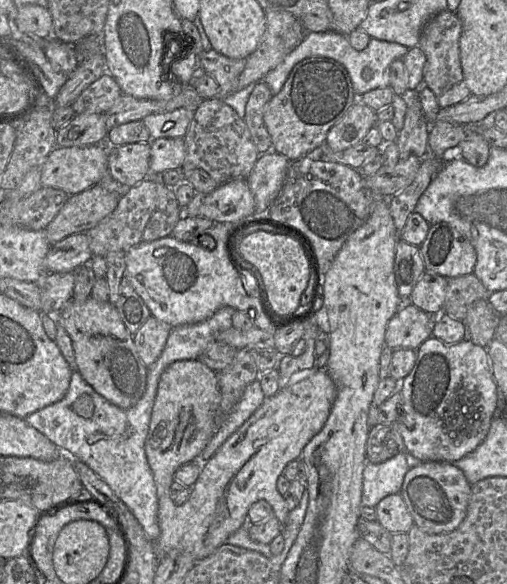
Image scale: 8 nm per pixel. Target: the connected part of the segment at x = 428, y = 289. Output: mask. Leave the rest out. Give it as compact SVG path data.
M425 272L409 297L409 302L431 316L438 316L444 307L448 279L435 273Z

